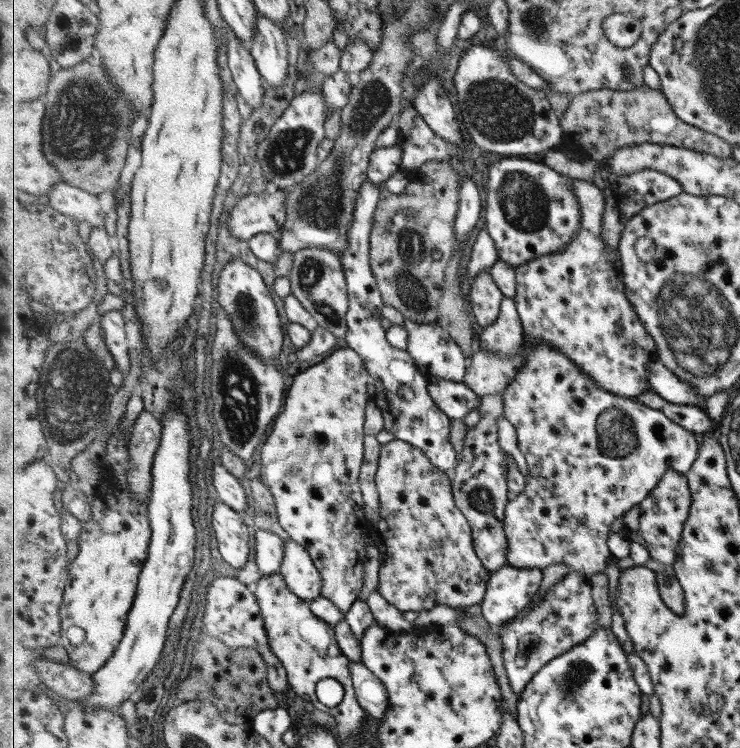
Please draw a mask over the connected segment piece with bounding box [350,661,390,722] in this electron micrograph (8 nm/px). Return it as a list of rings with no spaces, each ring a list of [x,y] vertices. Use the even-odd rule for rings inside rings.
[[[351,661],[350,671],[353,672],[354,687],[362,707],[378,722],[384,721],[384,714],[390,702],[388,690],[383,681],[361,661]]]

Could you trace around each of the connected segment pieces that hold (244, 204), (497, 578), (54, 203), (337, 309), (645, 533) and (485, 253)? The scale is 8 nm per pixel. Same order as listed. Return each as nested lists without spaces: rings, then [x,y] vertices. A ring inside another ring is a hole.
[[[279,188],[272,195],[261,192],[259,194],[245,196],[245,200],[241,200],[241,204],[231,210],[231,214],[226,222],[230,233],[237,238],[247,241],[261,233],[278,234],[286,221],[284,204],[288,197],[287,191],[289,191],[289,189]]]
[[[509,564],[490,575],[481,612],[491,625],[507,624],[535,599],[544,581],[541,568],[522,569]]]
[[[61,181],[54,184],[47,197],[51,212],[89,222],[93,227],[103,227],[105,224],[106,213],[99,207],[99,198],[95,194]]]
[[[321,247],[298,250],[293,254],[289,280],[291,294],[303,303],[303,306],[315,317],[319,326],[339,339],[346,340],[348,331],[346,316],[350,310],[350,295],[340,254]]]
[[[667,471],[662,483],[639,505],[641,507],[640,533],[654,560],[669,564],[677,563],[682,534],[690,518],[690,508],[694,503],[690,482],[685,475]]]
[[[483,228],[476,236],[476,241],[472,246],[470,254],[470,261],[468,262],[468,280],[470,280],[470,286],[473,285],[474,278],[482,270],[487,270],[492,267],[497,261],[500,260],[499,253],[494,238],[491,238],[489,231]]]

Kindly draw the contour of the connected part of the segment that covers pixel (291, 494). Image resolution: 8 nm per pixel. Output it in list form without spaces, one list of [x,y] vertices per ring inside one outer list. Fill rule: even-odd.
[[[348,347],[336,349],[324,361],[299,373],[288,390],[285,408],[269,429],[257,458],[261,465],[260,480],[275,497],[281,524],[291,540],[305,545],[318,565],[324,580],[322,596],[332,600],[345,615],[365,587],[366,536],[368,531],[374,531],[366,515],[361,482],[367,435],[366,409],[371,402],[367,388],[371,379],[366,362]]]

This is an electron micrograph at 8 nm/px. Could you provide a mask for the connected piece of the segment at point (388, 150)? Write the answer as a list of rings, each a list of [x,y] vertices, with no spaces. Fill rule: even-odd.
[[[397,144],[391,147],[377,148],[370,155],[370,169],[368,176],[378,185],[384,182],[395,172],[405,171],[402,166],[402,149]]]

